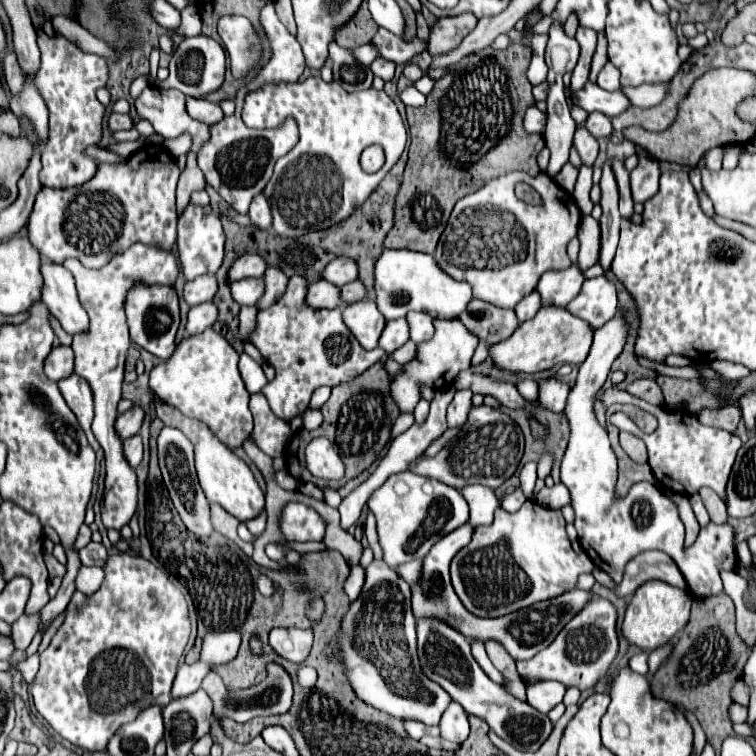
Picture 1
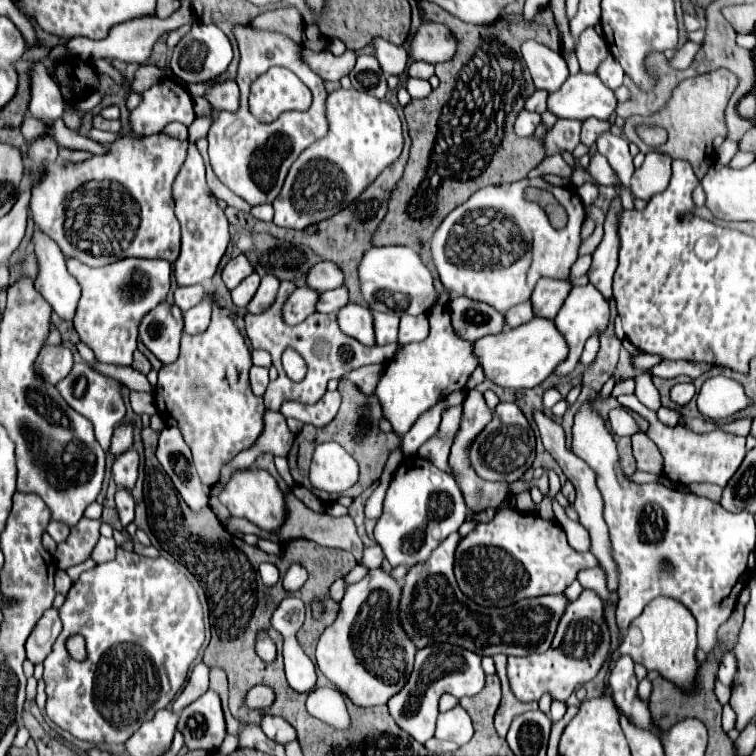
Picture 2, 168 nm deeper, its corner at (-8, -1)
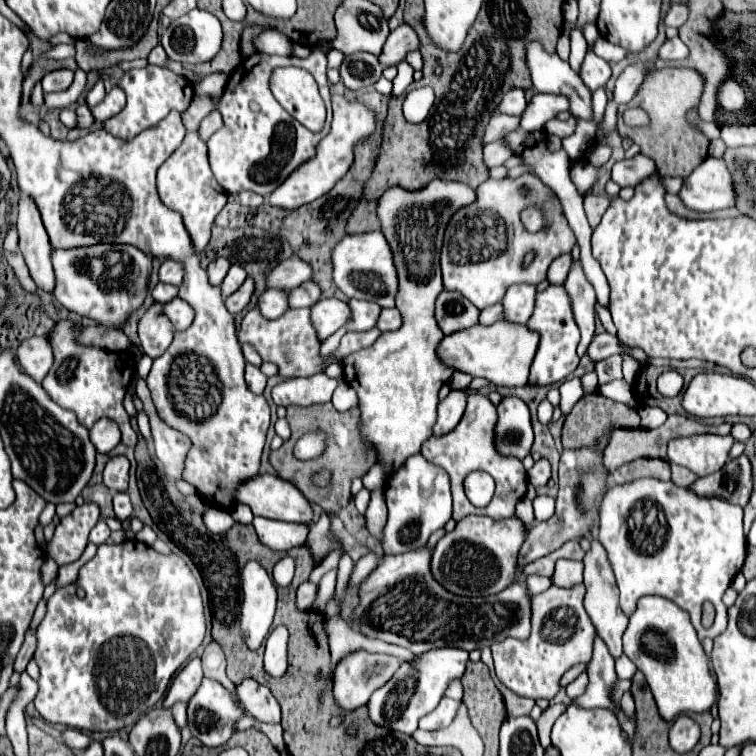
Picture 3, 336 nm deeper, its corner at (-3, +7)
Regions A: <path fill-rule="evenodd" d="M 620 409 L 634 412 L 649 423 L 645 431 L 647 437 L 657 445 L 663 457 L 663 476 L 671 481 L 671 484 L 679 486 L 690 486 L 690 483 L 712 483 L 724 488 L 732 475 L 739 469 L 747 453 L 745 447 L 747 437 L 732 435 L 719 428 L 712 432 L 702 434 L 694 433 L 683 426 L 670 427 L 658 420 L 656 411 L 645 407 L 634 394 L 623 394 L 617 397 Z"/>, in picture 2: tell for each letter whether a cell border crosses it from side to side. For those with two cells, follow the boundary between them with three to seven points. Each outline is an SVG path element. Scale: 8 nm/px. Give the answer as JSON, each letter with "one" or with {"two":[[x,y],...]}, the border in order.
{"A":"one"}

